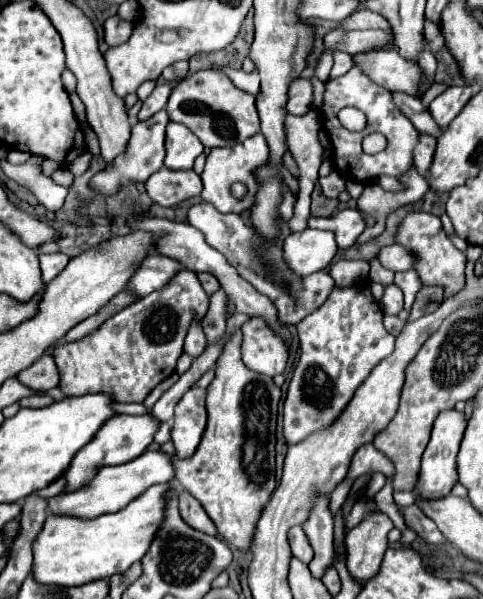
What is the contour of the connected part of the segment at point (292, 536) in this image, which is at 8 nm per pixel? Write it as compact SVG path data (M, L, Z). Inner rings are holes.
M297 525L297 527L291 527L289 533L287 533L287 537L289 537L291 553L293 553L297 559L301 559L303 563L309 563L311 557L313 557L313 549L311 549L311 545L309 545L309 541L307 541L303 529L301 529L299 525Z

